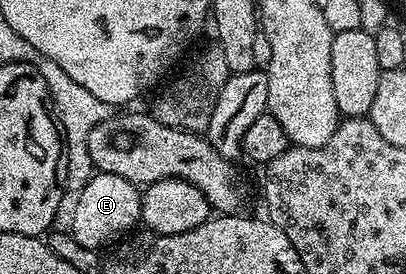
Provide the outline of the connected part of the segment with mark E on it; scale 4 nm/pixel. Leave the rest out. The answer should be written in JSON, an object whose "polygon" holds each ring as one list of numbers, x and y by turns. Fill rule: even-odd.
{"polygon":[[103,172,90,176,87,183,79,189,72,210,73,221,68,226,73,238,87,249,100,250,106,245,109,247,135,229,135,224,141,221,141,195,137,185,118,175]]}

